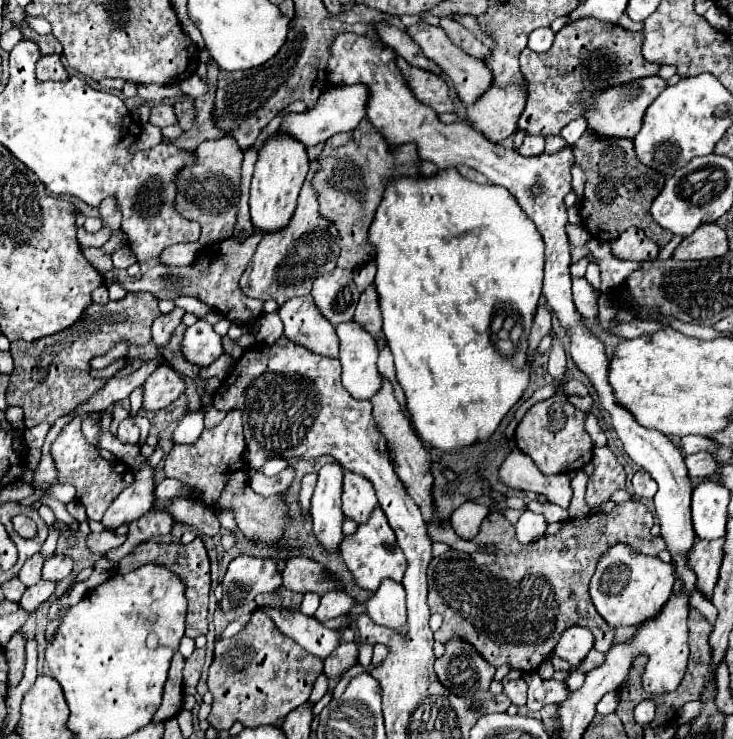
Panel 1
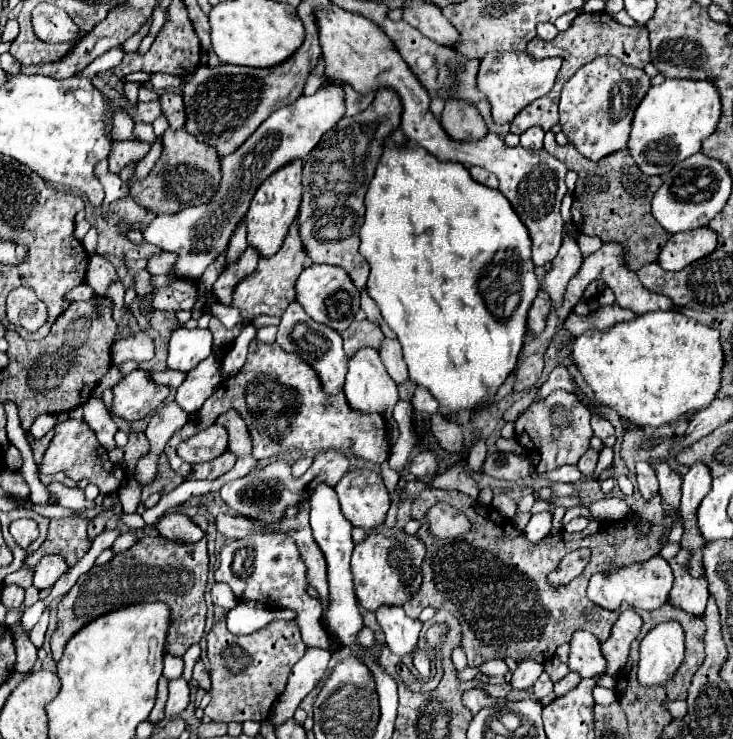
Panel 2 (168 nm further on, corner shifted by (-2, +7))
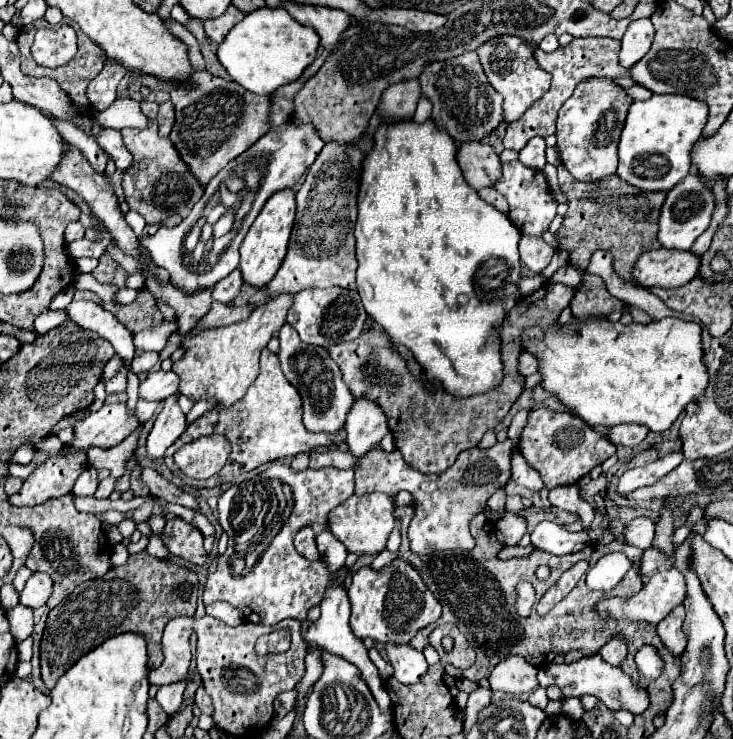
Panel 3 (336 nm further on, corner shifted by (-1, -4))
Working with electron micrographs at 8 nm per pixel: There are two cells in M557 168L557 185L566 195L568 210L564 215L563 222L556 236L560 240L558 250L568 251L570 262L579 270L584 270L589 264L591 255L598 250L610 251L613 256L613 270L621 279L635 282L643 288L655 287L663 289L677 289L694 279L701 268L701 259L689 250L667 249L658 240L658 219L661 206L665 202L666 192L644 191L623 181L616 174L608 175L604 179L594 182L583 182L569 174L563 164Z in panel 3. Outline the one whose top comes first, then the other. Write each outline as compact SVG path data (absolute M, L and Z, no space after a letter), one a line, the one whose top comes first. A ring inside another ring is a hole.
M563 164L556 168L557 185L569 201L563 225L556 232L560 240L558 250L568 251L570 262L579 270L587 268L595 251L610 251L615 273L625 281L635 282L636 259L642 253L657 250L662 246L658 240L658 219L666 192L639 190L616 174L594 182L583 182L572 177Z
M667 249L646 251L636 259L634 280L643 288L677 289L694 279L701 259L689 250Z

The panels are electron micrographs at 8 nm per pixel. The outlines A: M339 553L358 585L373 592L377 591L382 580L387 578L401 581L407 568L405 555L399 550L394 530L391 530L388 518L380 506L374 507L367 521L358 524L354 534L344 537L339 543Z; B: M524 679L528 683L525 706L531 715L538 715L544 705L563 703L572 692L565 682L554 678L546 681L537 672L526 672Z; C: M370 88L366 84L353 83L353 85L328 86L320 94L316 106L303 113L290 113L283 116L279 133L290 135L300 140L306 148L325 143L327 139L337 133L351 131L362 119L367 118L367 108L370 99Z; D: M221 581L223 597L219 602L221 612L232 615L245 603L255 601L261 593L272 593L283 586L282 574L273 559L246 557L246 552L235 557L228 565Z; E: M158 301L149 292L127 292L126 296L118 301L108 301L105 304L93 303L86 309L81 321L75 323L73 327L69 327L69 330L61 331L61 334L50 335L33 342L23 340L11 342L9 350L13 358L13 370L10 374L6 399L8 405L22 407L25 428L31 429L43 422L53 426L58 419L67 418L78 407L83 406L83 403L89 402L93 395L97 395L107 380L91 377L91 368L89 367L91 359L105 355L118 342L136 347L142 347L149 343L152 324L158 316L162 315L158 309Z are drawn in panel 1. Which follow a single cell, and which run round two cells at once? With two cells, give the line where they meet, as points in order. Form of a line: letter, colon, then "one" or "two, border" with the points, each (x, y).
A: one
B: one
C: one
D: one
E: one

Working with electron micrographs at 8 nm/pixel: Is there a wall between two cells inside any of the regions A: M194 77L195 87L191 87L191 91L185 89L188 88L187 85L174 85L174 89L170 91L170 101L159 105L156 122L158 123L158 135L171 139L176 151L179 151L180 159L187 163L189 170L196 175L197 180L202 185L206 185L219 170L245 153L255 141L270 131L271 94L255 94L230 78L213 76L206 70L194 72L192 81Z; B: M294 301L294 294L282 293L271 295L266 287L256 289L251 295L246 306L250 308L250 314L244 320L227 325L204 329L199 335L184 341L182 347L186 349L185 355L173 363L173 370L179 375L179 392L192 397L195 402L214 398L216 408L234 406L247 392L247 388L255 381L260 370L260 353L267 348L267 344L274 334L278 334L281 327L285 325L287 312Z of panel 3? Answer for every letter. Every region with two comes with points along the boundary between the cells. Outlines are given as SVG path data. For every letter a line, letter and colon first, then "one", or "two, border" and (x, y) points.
A: two, border (170, 99), (174, 109), (174, 122), (168, 136)
B: one

